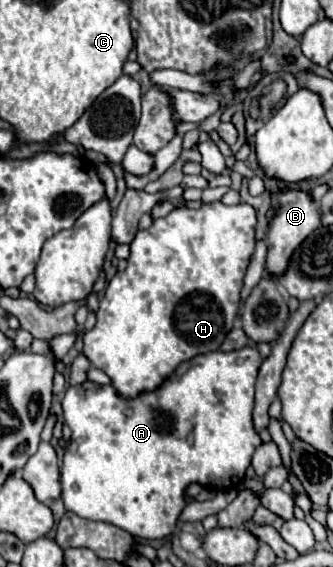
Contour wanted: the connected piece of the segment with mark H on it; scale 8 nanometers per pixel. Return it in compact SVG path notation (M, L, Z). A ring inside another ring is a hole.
M213 202L197 210L171 210L165 218L153 220L151 228L137 232L131 242L127 268L111 278L99 302L95 328L83 334L83 354L111 378L111 384L121 396L133 398L141 392L155 390L181 362L219 350L237 318L243 276L255 250L255 228L257 218L253 206Z

